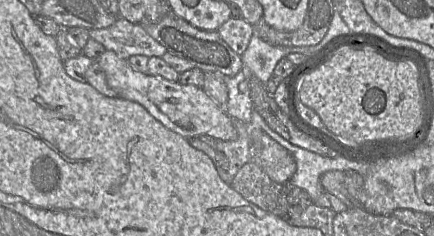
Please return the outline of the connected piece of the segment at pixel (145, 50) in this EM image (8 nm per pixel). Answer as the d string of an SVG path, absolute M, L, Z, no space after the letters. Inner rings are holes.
M117 17L114 24L107 28L89 30L90 38L101 43L106 50L115 52L120 58L128 60L134 55L150 57L162 57L167 50L153 39L144 29L142 23L133 24L128 20Z

